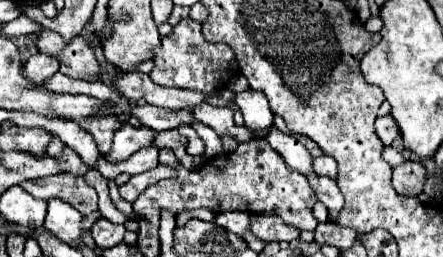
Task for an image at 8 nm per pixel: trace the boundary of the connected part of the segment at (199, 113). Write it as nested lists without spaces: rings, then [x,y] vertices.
[[[201,103],[197,107],[191,107],[191,113],[197,121],[201,121],[201,123],[209,125],[211,129],[215,129],[217,135],[231,133],[237,141],[247,141],[249,137],[253,137],[247,127],[237,127],[233,123],[233,109],[213,107],[209,103]]]

